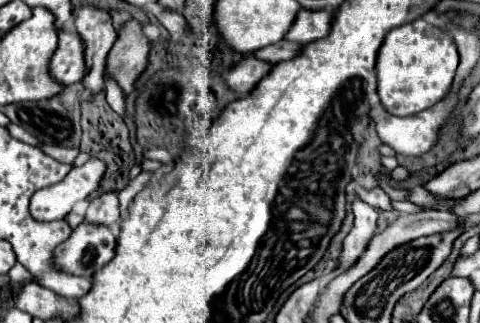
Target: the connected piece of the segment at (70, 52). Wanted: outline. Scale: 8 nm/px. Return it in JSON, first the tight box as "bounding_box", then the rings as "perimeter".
{"bounding_box":[50,33,84,85],"perimeter":[[[58,33],[58,47],[50,59],[50,75],[60,81],[60,85],[70,85],[82,79],[84,47],[78,33]]]}

